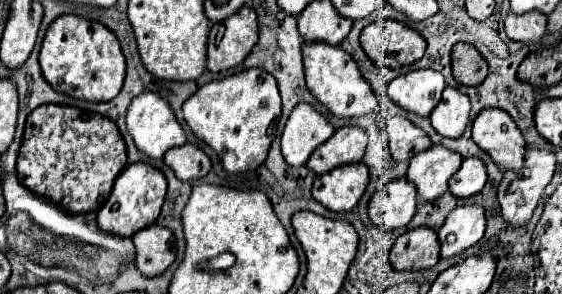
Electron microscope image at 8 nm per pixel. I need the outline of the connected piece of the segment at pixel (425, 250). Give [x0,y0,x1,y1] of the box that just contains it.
[391,228,439,270]

